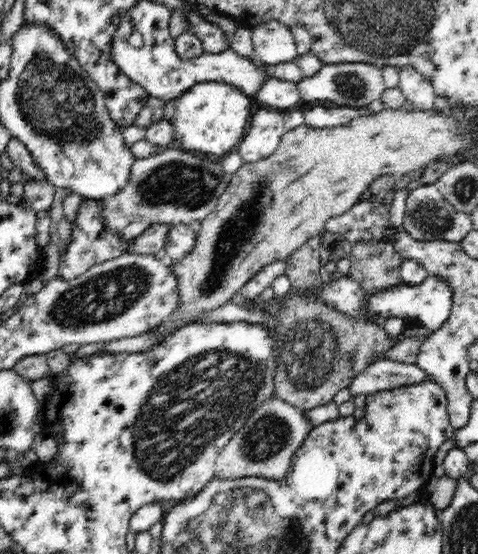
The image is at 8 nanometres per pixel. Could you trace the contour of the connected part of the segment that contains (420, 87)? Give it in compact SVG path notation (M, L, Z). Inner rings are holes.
M411 67L399 69L399 86L405 96L416 109L435 108L436 91L432 83Z

